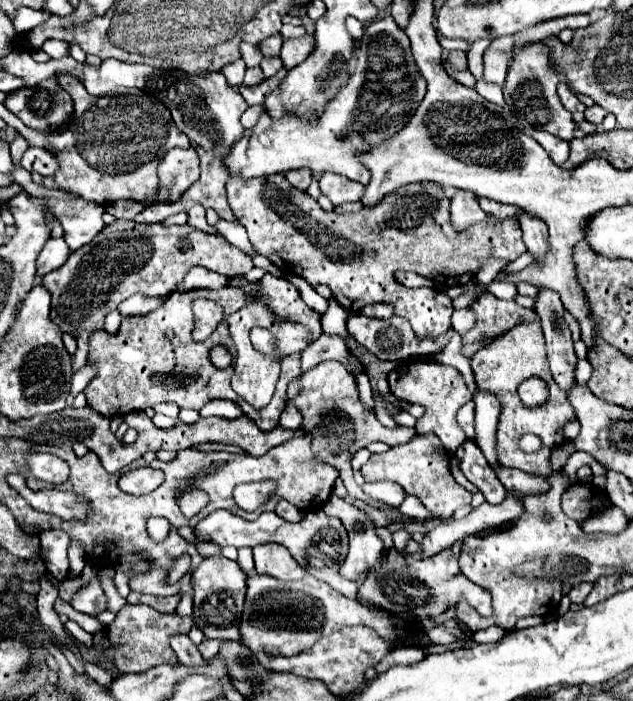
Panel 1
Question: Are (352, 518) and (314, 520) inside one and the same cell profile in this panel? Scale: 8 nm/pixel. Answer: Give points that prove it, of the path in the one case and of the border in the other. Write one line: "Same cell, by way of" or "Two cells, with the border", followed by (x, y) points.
Two cells, with the border (322, 510), (327, 515), (341, 519), (343, 525), (347, 528), (349, 548), (346, 558), (341, 563), (340, 574)

